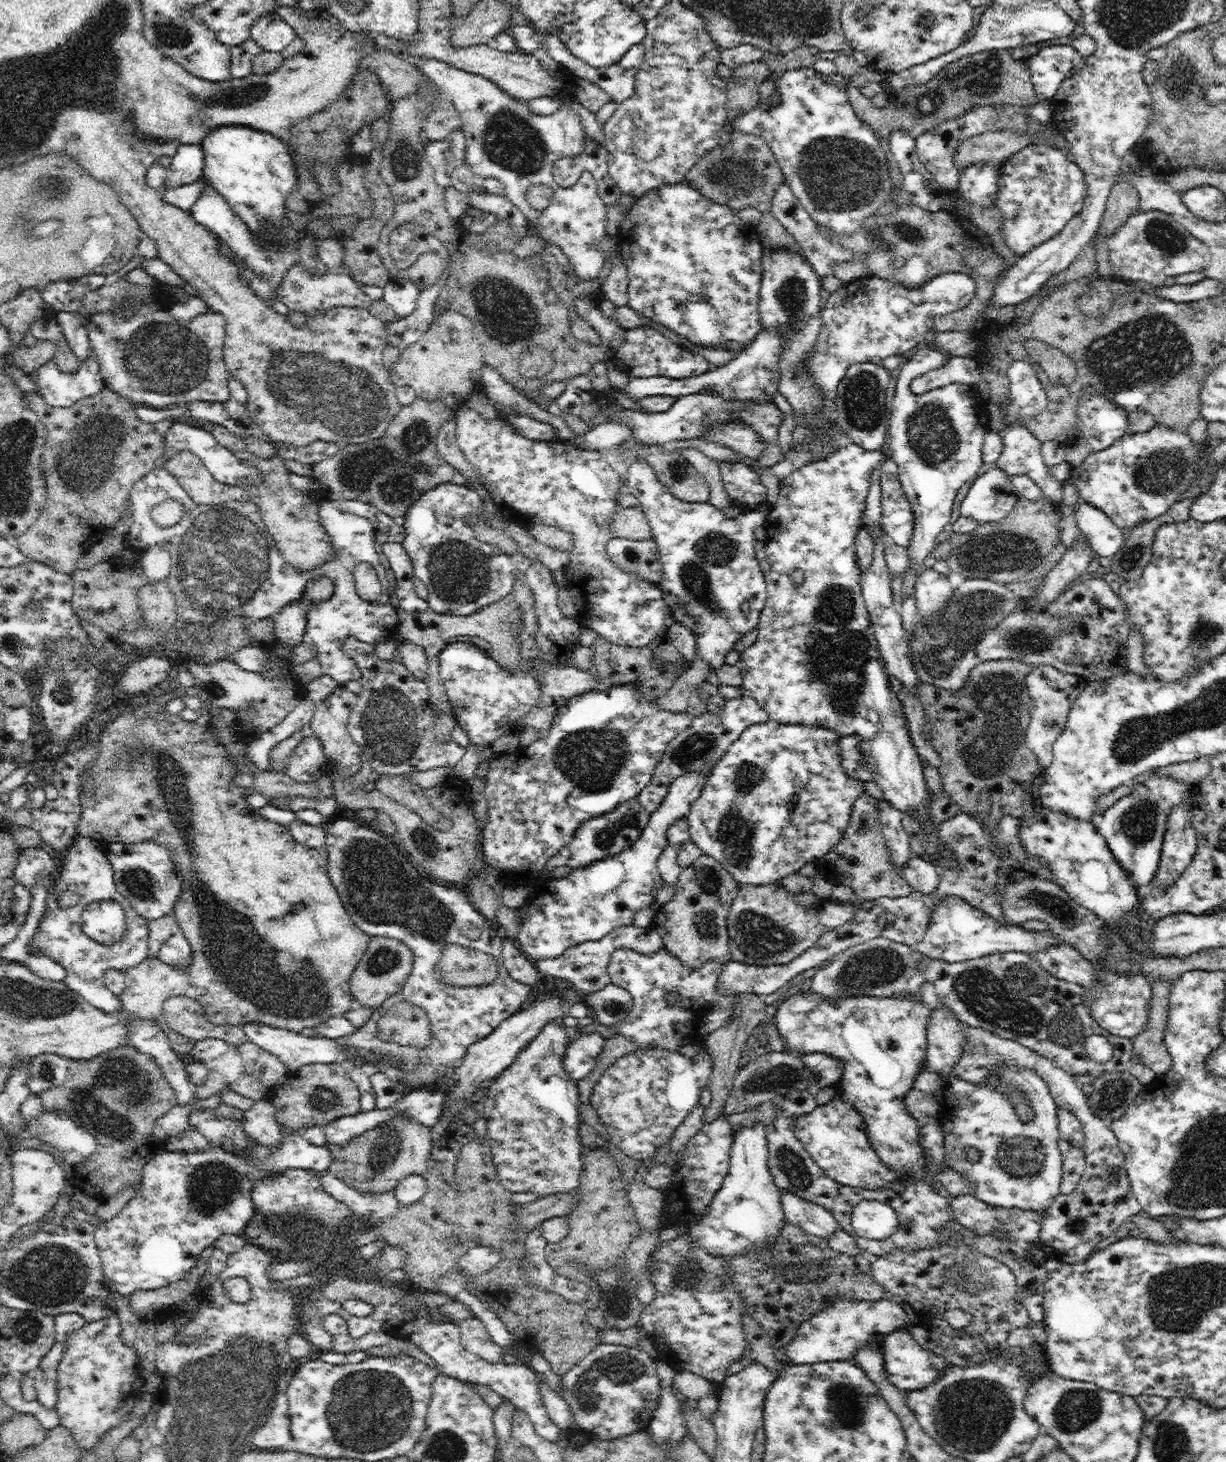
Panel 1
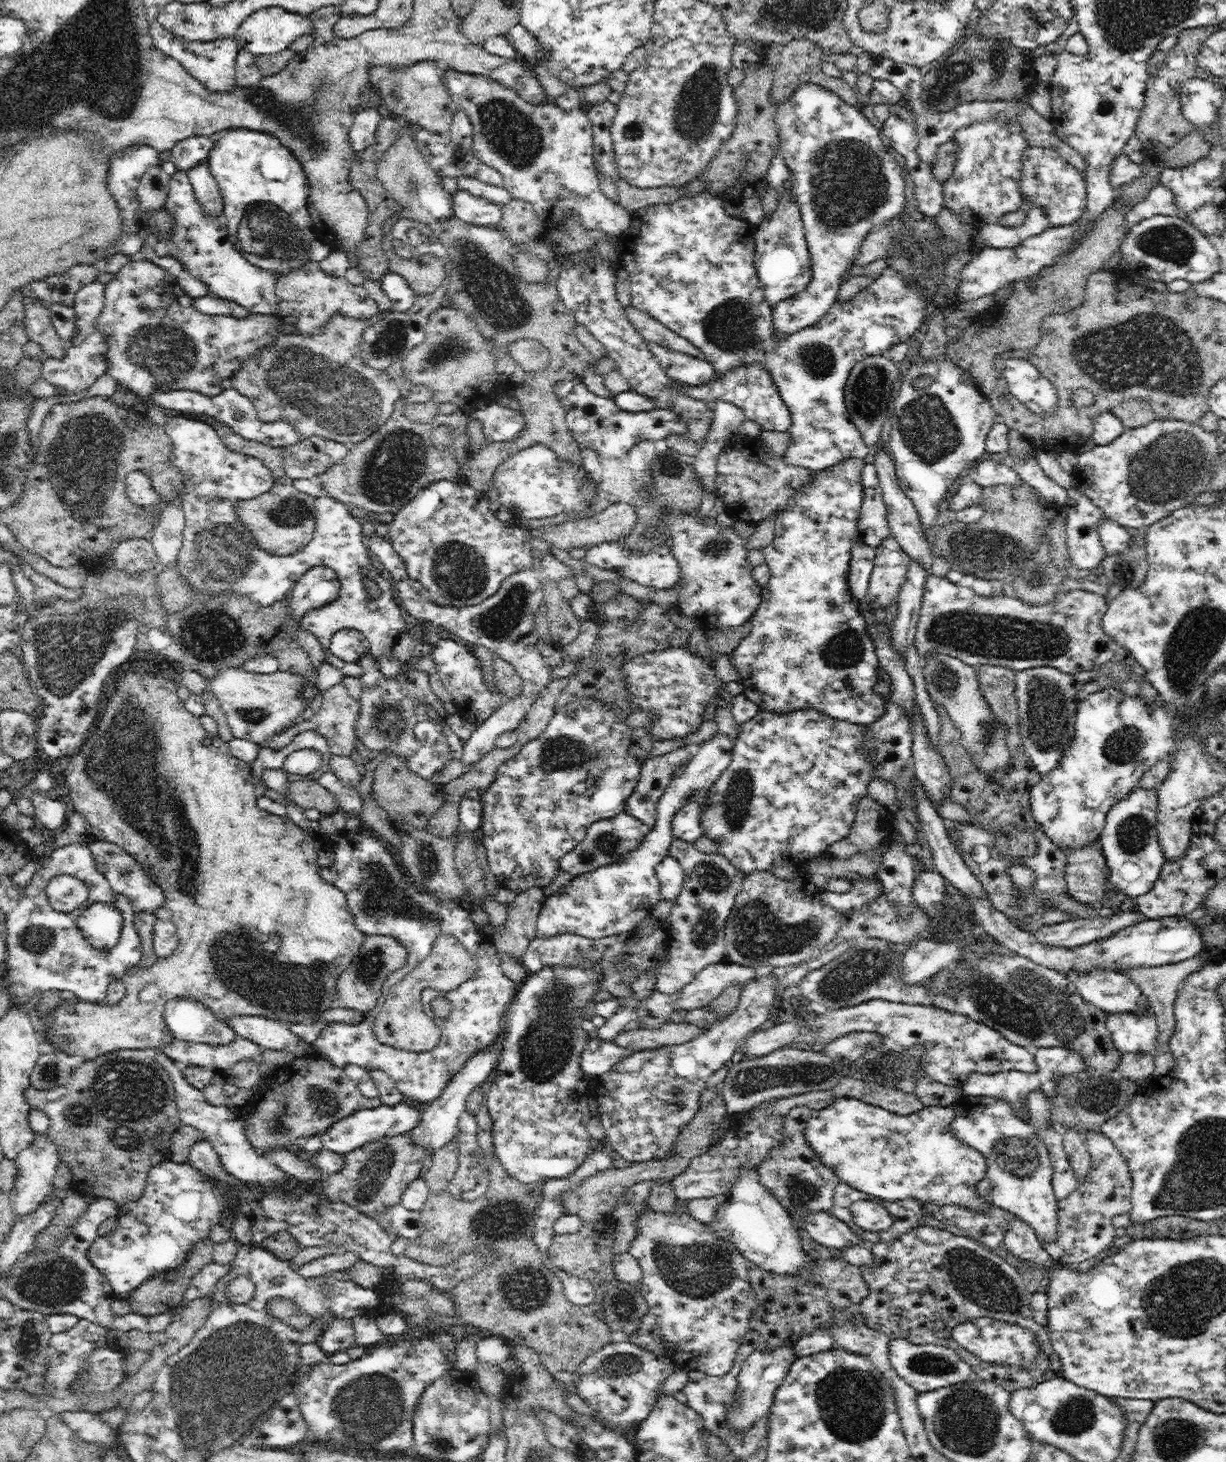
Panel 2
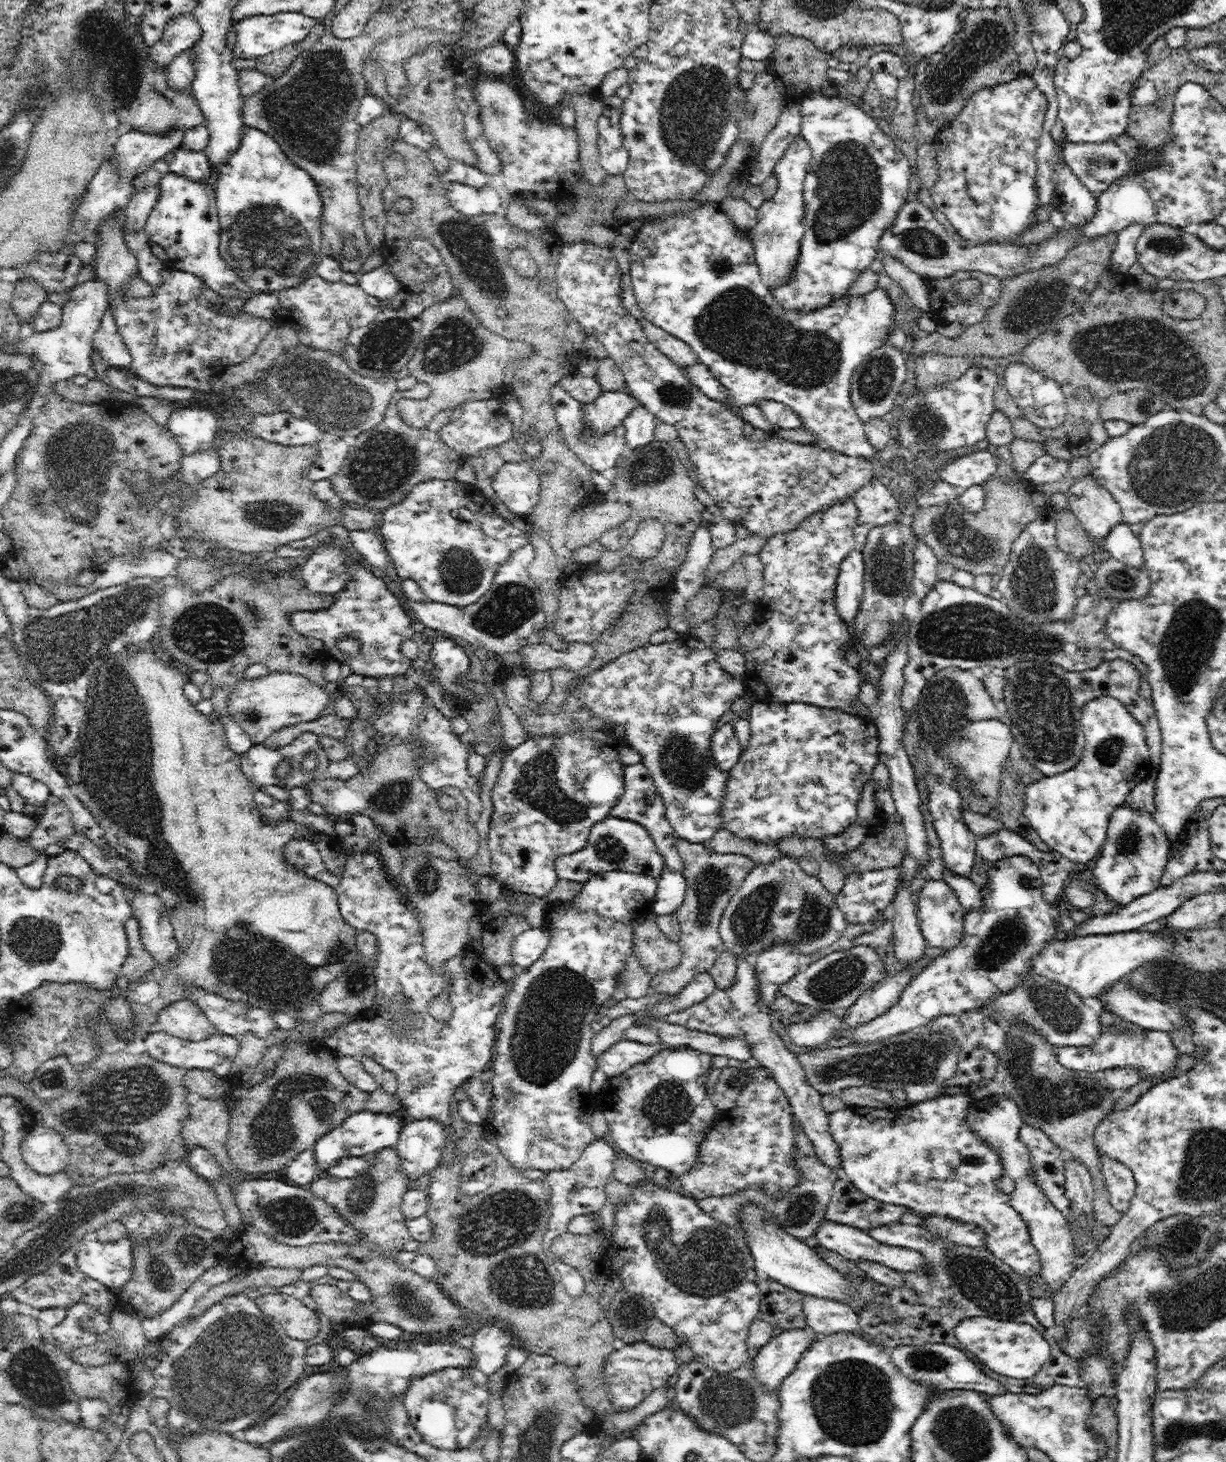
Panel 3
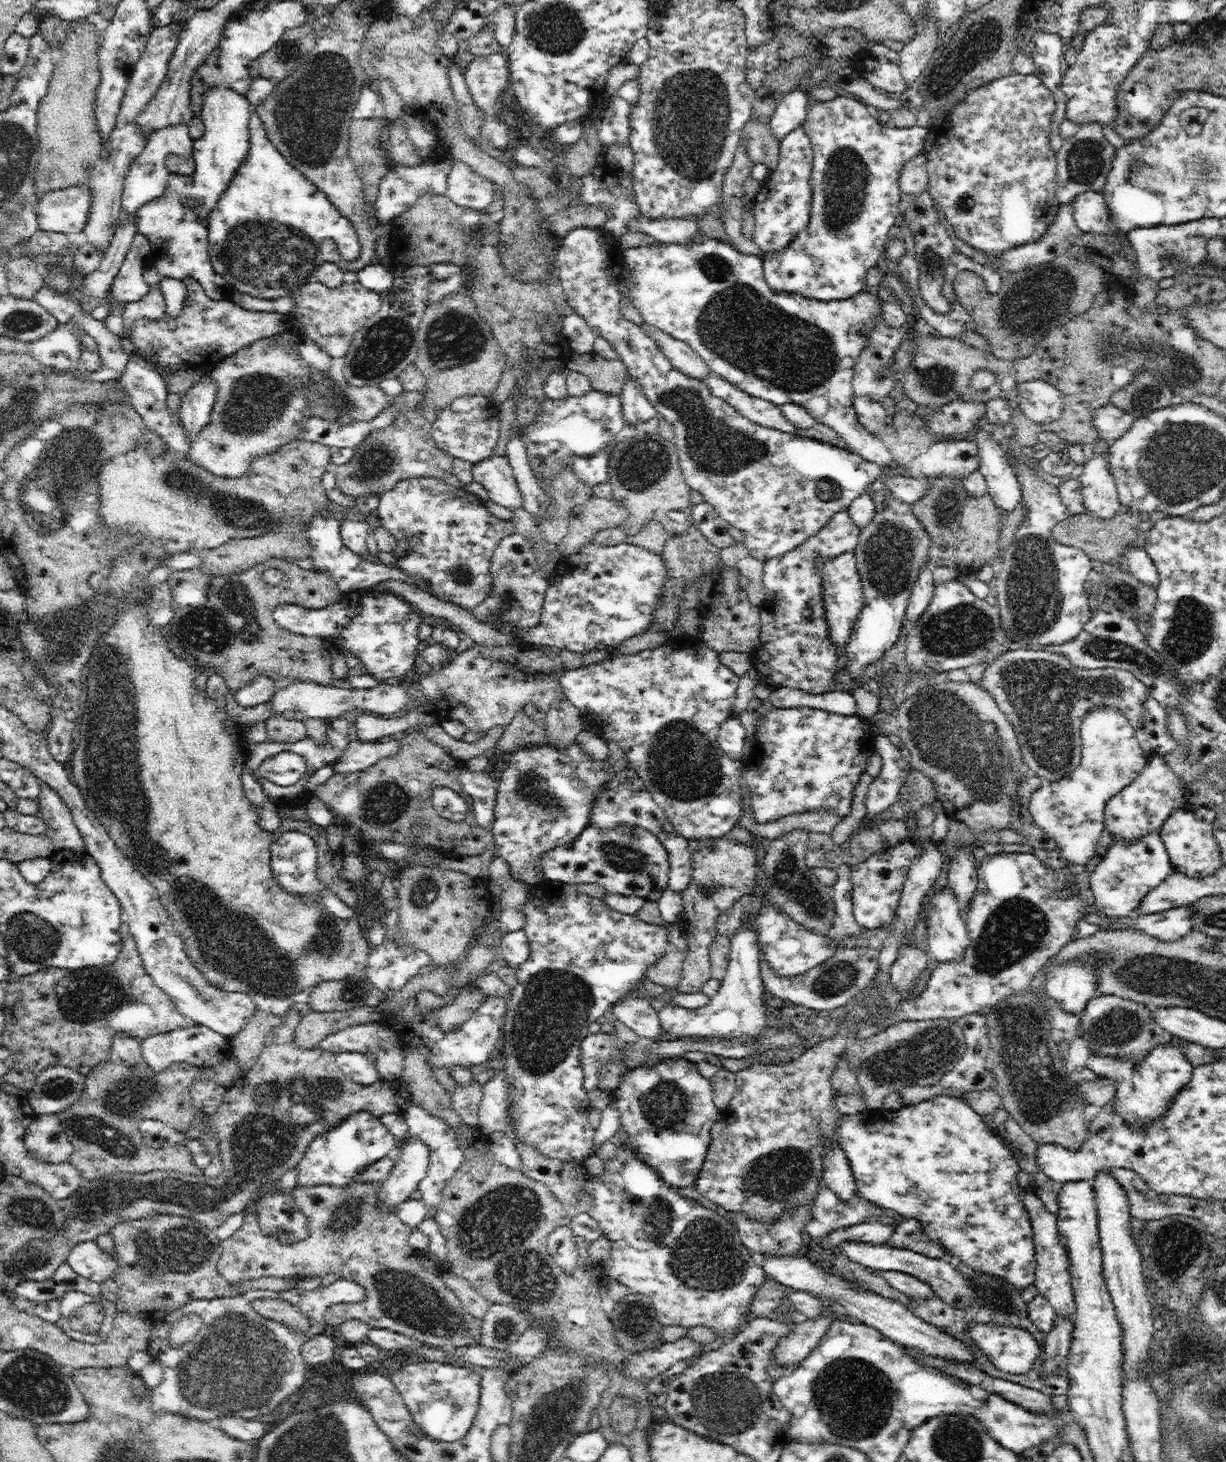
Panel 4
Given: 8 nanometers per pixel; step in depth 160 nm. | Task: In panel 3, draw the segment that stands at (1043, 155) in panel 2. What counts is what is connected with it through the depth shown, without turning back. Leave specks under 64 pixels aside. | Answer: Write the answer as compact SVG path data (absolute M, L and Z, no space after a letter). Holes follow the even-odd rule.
M1060 144L1060 158L1062 162L1058 164L1058 170L1055 172L1056 188L1052 195L1054 207L1058 212L1064 215L1068 226L1086 226L1086 222L1090 222L1090 218L1094 216L1097 207L1097 195L1088 190L1074 172L1066 165L1063 160L1063 145Z

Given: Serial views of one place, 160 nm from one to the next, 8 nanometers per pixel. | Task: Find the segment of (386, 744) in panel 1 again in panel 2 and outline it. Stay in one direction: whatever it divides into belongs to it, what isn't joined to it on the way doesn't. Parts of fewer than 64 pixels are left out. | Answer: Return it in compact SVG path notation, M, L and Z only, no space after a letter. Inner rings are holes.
M341 629L332 636L330 651L362 669L361 712L356 722L357 738L369 750L385 757L389 752L403 758L410 770L430 780L449 760L461 760L464 741L452 730L443 703L431 689L428 673L409 672L386 677L371 654L369 641L355 629Z

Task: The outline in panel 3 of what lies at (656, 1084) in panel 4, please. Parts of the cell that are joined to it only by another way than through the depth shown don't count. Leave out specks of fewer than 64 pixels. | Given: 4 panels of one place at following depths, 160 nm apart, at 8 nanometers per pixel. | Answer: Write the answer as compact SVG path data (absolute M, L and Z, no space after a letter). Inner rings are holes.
M663 1046L648 1062L610 1077L597 1098L616 1146L636 1161L659 1166L676 1178L693 1169L704 1134L720 1113L707 1094L712 1058L694 1048Z

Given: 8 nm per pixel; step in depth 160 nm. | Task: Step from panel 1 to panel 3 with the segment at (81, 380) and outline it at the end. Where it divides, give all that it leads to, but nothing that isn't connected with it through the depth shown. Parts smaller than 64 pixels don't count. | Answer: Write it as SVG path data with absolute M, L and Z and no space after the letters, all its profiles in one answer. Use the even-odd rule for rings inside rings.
M111 306L105 310L101 324L93 336L93 350L101 356L102 362L108 367L124 368L131 364L132 355L123 343Z

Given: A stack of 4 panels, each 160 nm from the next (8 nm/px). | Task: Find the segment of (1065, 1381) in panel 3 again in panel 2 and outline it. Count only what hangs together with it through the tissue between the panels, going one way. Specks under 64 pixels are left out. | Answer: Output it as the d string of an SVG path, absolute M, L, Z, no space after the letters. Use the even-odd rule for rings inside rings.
M944 1205L939 1209L945 1218L945 1222L966 1230L968 1236L954 1235L943 1229L919 1224L892 1242L884 1242L877 1238L877 1242L873 1243L871 1250L874 1260L868 1268L861 1271L864 1280L870 1287L870 1294L857 1306L858 1311L862 1313L864 1325L888 1335L890 1340L903 1338L914 1344L936 1344L953 1348L961 1359L973 1367L978 1378L994 1380L998 1386L1010 1393L1020 1390L1020 1388L1034 1388L1037 1384L1046 1382L1051 1378L1063 1377L1063 1368L1059 1356L1054 1352L1049 1337L1050 1331L1046 1325L1040 1325L1034 1320L1031 1307L1032 1293L1026 1288L1018 1267L1001 1252L1008 1222L1017 1216L996 1205L982 1210L970 1210L970 1208L964 1208L960 1205ZM980 1317L1002 1320L1002 1322L1030 1329L1040 1345L1038 1356L1033 1364L1026 1367L1011 1367L1009 1364L980 1361L952 1338L952 1330L958 1324Z

